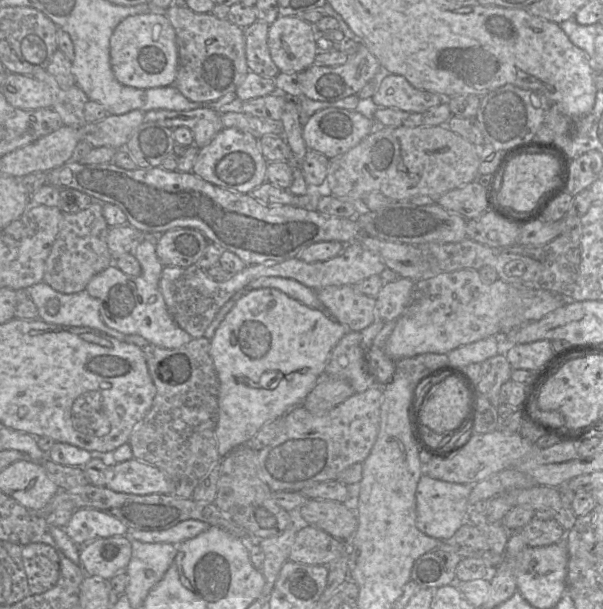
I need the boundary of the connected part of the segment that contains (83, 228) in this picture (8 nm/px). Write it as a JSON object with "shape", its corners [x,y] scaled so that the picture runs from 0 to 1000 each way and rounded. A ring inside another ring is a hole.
{"shape":[[[158,328],[129,350],[106,350],[98,383],[75,430],[71,461],[106,483],[141,476],[156,453],[187,432],[179,406],[181,374],[171,353],[169,333]]]}

